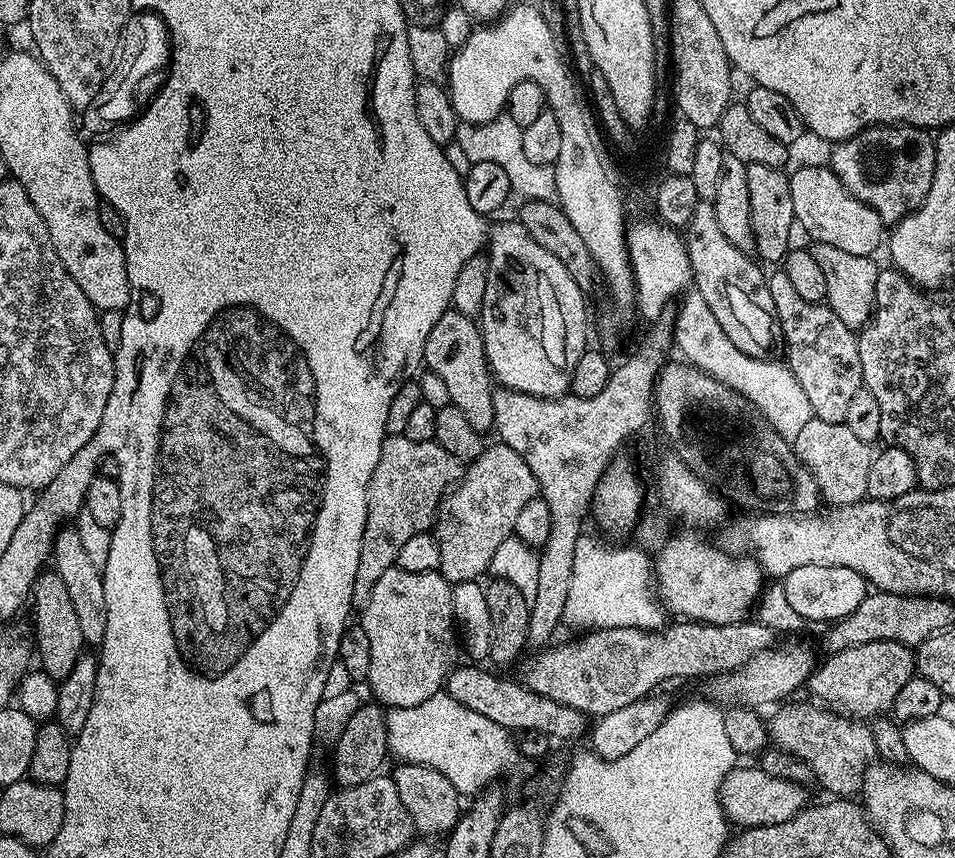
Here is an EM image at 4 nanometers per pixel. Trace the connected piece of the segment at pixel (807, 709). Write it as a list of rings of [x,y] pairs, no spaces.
[[[784,702],[767,721],[771,743],[810,766],[813,781],[836,798],[852,798],[863,789],[868,765],[877,759],[874,738],[867,723],[828,706]]]

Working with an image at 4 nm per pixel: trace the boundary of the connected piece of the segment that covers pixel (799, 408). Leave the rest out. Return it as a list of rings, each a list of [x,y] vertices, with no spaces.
[[[689,294],[680,308],[680,313],[675,313],[674,344],[678,352],[680,348],[684,355],[681,357],[687,363],[695,364],[697,368],[718,378],[718,382],[745,396],[768,419],[770,426],[778,434],[782,434],[784,440],[795,441],[802,426],[814,419],[806,393],[802,391],[798,378],[794,378],[794,374],[788,369],[787,363],[779,359],[776,361],[776,358],[759,360],[738,350],[738,346],[734,346],[730,338],[726,338],[726,330],[718,326],[718,318],[714,318],[710,306],[706,306],[701,296]]]

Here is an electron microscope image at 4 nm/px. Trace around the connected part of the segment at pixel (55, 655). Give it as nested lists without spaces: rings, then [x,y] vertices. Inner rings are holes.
[[[41,571],[32,587],[30,604],[31,607],[36,607],[32,620],[36,623],[34,652],[37,657],[40,655],[39,667],[51,680],[62,681],[66,678],[66,674],[70,674],[74,662],[82,655],[85,642],[82,638],[82,630],[78,630],[78,617],[76,617],[70,593],[67,592],[62,578],[56,571]]]

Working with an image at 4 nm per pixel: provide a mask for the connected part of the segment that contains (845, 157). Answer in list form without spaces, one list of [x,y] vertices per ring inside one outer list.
[[[877,124],[833,143],[831,148],[832,173],[851,196],[866,202],[885,226],[895,226],[919,208],[932,185],[936,142],[923,128],[909,124]]]

